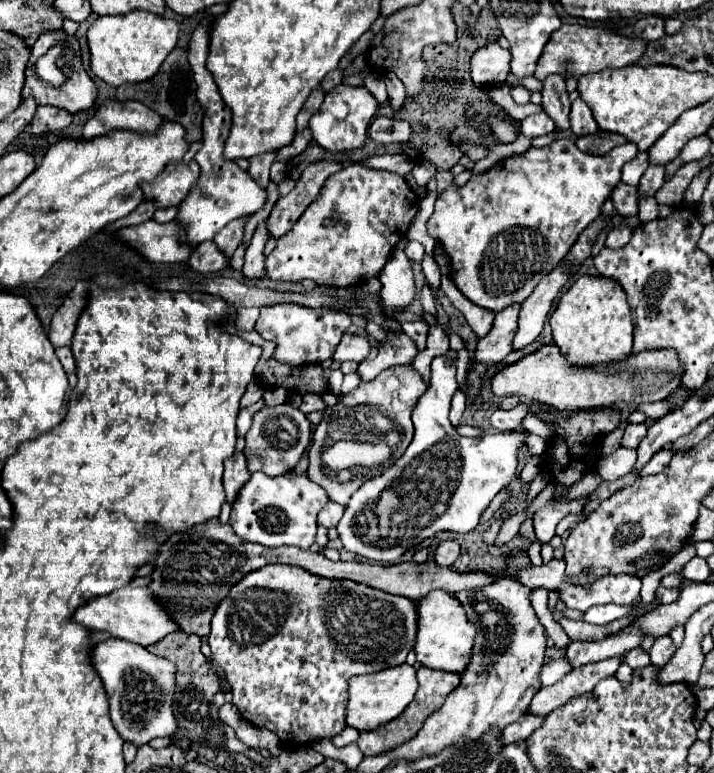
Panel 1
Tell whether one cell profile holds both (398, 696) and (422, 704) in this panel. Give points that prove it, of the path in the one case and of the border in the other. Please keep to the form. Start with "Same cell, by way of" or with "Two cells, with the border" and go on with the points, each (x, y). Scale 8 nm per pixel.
Two cells, with the border (389, 722), (401, 716), (401, 713), (405, 712), (409, 703), (415, 698), (418, 689), (416, 673)

